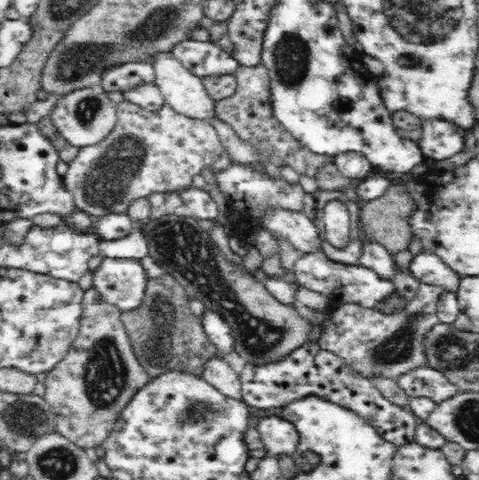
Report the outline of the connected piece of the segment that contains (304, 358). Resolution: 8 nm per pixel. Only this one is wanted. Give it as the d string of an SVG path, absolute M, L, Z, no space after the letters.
M318 342L304 343L280 362L262 366L246 365L239 374L239 379L241 396L250 406L261 409L280 408L306 396L317 396L353 410L358 416L368 420L384 440L397 447L414 442L414 434L419 428L418 418L407 407L388 401L369 378L347 366L337 354L320 348Z

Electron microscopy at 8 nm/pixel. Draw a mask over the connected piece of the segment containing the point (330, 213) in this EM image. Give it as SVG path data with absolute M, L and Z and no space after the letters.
M331 201L324 206L323 222L326 241L337 248L344 248L351 235L351 215L346 205L340 201Z

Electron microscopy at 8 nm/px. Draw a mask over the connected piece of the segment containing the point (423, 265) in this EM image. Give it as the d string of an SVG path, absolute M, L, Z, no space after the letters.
M422 250L412 259L410 272L421 283L443 286L445 291L455 291L462 276L452 270L441 258L430 251Z

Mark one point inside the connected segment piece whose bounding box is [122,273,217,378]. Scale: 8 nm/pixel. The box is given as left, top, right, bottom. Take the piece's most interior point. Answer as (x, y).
(165, 335)

